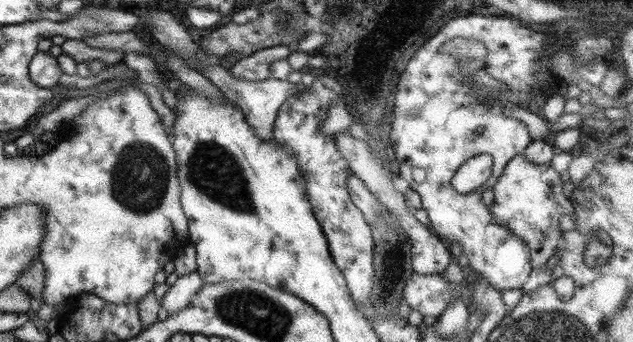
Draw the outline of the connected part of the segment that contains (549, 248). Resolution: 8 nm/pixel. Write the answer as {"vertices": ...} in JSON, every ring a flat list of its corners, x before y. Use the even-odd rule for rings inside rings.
{"vertices":[[524,152,511,159,504,168,502,176,492,187,493,205,489,207,492,212,493,222,504,229,508,229,517,237,520,237,529,248,532,267,542,267,555,255,558,243,560,243,562,231,560,222,562,216,569,215,575,220,575,212,568,198,563,194,563,182,561,176,555,171,551,164,543,166,535,165,526,159]]}

